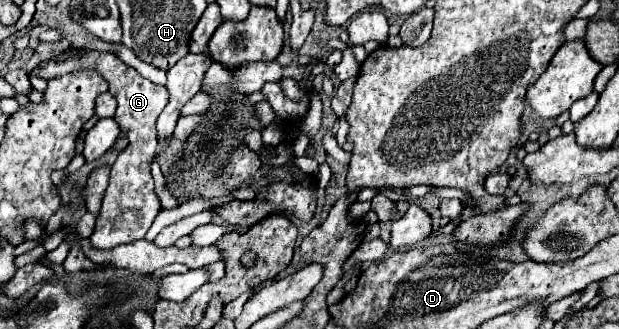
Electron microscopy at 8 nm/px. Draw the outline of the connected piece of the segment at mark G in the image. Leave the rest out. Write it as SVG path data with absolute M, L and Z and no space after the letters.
M71 49L71 55L47 59L39 63L31 75L33 77L43 77L43 79L53 79L59 75L67 75L73 71L83 71L83 69L95 69L99 75L105 77L109 83L109 93L117 99L117 111L115 111L115 121L119 123L121 131L127 133L129 145L119 153L117 161L111 165L111 175L109 175L109 185L103 197L101 213L97 217L97 225L93 235L89 237L91 247L95 249L111 249L121 243L131 243L135 239L143 239L145 233L149 231L153 219L161 211L161 203L153 191L153 175L151 175L151 161L157 151L157 139L155 139L155 119L161 115L169 101L169 93L163 85L155 85L153 81L145 79L139 75L133 67L125 65L117 55L105 51L95 51L95 49Z

